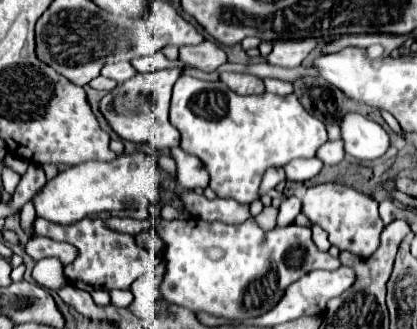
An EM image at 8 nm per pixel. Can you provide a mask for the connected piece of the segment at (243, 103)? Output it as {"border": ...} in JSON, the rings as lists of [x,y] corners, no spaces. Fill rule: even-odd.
{"border":[[[181,76],[173,86],[169,120],[181,132],[181,148],[197,156],[209,168],[209,188],[217,194],[217,198],[233,198],[241,204],[251,204],[253,200],[257,200],[257,190],[267,168],[285,166],[295,158],[311,158],[315,156],[317,146],[327,142],[325,124],[313,118],[297,102],[295,94],[275,96],[265,92],[259,96],[239,96],[223,82],[205,82],[193,76]]]}

